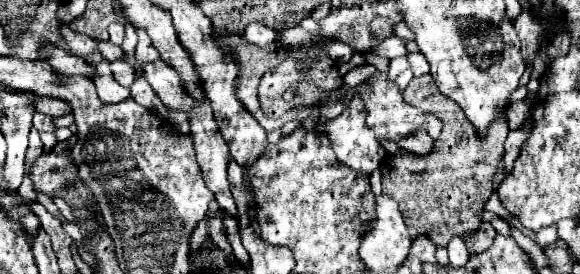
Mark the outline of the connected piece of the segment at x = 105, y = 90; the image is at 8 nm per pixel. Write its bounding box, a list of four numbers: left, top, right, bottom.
[92,68,130,102]

